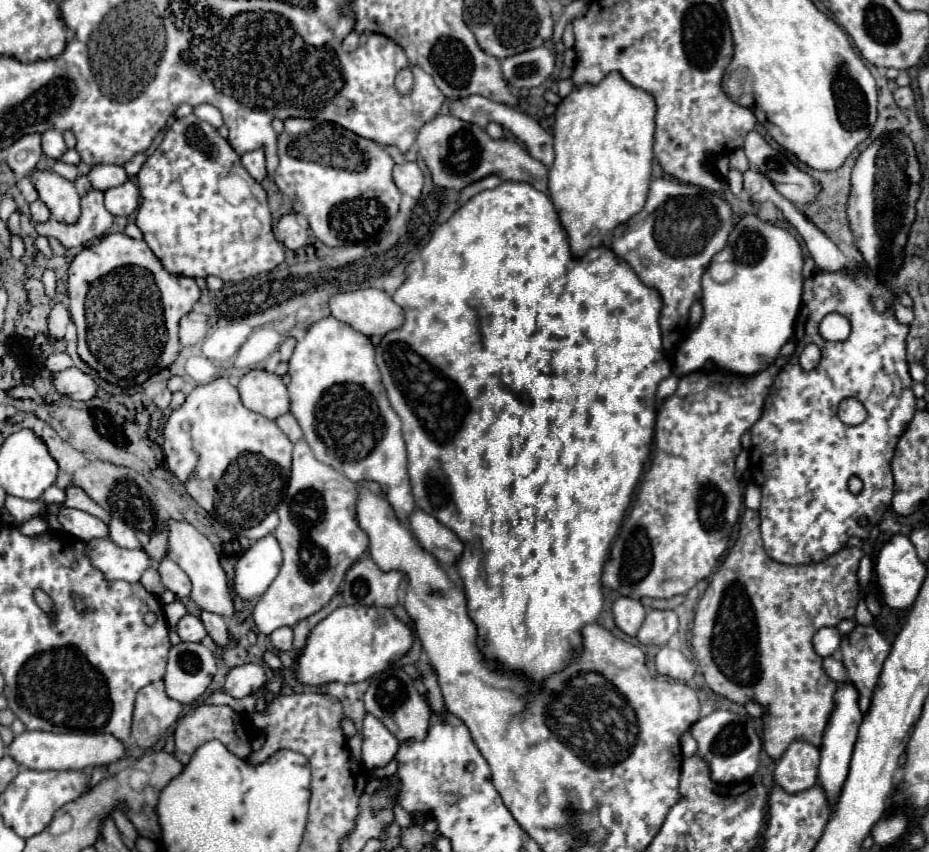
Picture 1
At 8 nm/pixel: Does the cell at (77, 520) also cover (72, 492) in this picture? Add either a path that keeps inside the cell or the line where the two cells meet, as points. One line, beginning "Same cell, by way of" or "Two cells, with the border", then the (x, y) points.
Two cells, with the border (64, 506), (69, 506), (70, 508), (86, 511), (87, 513), (90, 513), (91, 515), (94, 515), (95, 517), (102, 519), (106, 524), (109, 525)

